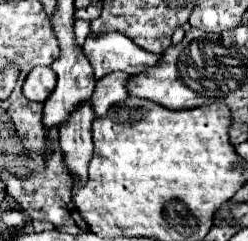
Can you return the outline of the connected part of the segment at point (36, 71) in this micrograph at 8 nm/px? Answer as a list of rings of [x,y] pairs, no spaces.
[[[33,67],[31,73],[25,79],[25,95],[33,101],[45,101],[49,93],[55,89],[57,75],[53,73],[51,67]]]

